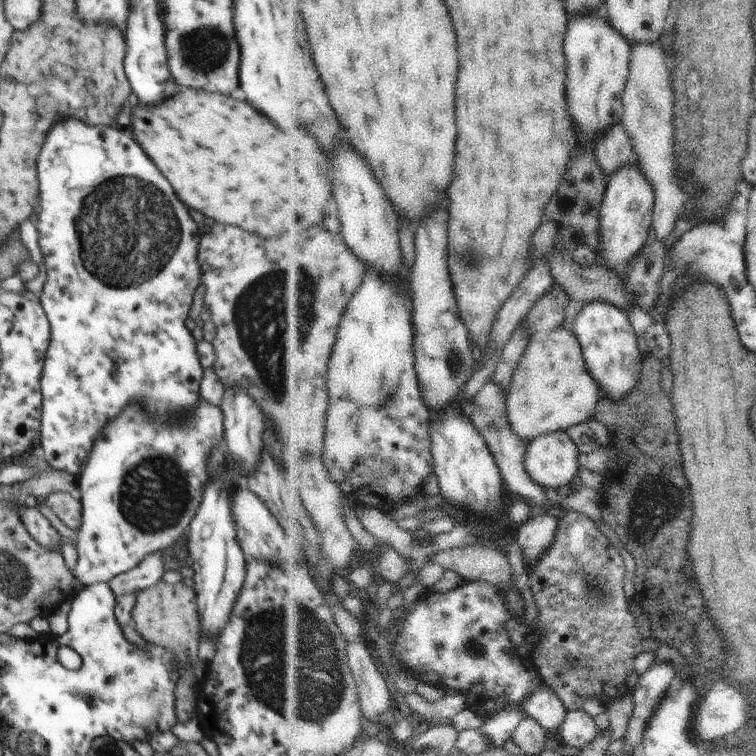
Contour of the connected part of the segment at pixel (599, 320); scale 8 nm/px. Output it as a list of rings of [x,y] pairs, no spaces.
[[[600,300],[584,304],[574,320],[574,331],[584,347],[590,374],[602,386],[602,399],[612,398],[614,402],[622,402],[638,390],[646,358],[638,348],[638,332],[624,310]]]

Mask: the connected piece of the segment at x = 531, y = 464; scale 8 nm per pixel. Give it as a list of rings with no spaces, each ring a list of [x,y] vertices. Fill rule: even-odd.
[[[554,432],[529,445],[526,468],[540,486],[554,488],[556,492],[572,484],[578,476],[582,468],[580,455],[569,432]]]

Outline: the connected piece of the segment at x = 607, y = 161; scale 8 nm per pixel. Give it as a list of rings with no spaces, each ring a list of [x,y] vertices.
[[[624,123],[614,126],[596,148],[600,166],[607,178],[612,178],[622,166],[628,166],[635,159],[632,138]]]

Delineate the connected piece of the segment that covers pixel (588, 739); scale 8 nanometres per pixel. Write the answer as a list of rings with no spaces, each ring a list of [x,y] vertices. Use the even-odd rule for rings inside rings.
[[[584,710],[569,712],[561,728],[561,738],[573,754],[580,752],[585,746],[594,744],[599,734],[596,720]]]

